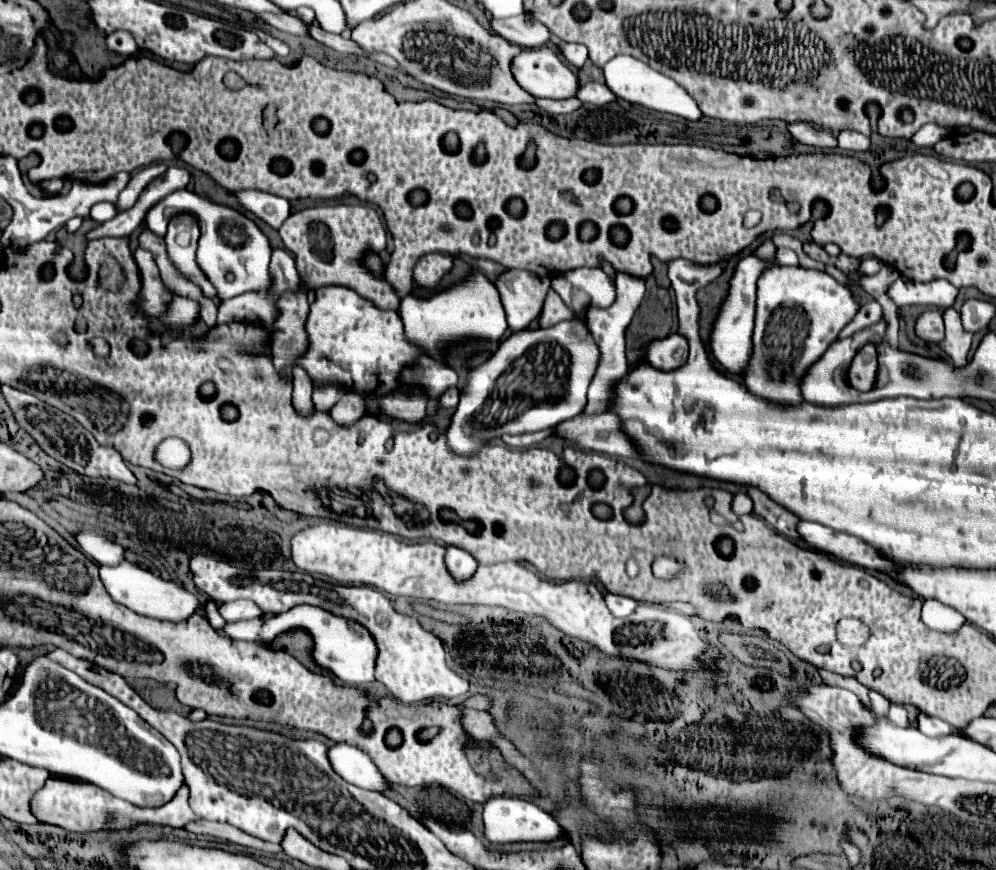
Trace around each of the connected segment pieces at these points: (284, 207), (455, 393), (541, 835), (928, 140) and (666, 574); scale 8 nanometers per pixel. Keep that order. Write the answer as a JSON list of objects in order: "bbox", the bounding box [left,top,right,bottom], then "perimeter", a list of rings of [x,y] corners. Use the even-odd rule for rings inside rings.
[{"bbox":[239,190,289,228],"perimeter":[[[241,190],[239,192],[239,202],[253,212],[257,218],[265,220],[273,228],[281,228],[281,224],[287,220],[289,212],[289,202],[281,196],[261,192],[261,190]]]},{"bbox":[441,388,459,408],"perimeter":[[[449,388],[443,396],[441,396],[441,408],[455,408],[459,402],[459,390],[457,388]]]},{"bbox":[483,798,563,844],"perimeter":[[[493,798],[485,804],[483,812],[483,822],[485,822],[485,834],[491,842],[505,844],[505,842],[551,842],[557,838],[563,838],[563,828],[557,824],[557,820],[547,814],[545,810],[537,808],[535,804],[529,804],[525,800],[515,800],[515,798]]]},{"bbox":[913,124,953,148],"perimeter":[[[925,124],[917,134],[913,134],[913,142],[917,144],[917,146],[921,146],[921,148],[929,148],[929,146],[933,146],[935,142],[939,142],[941,138],[945,138],[945,136],[949,136],[953,132],[953,128],[943,128],[943,126],[939,126],[939,124]]]},{"bbox":[651,556,685,580],"perimeter":[[[657,556],[651,564],[653,576],[661,578],[661,580],[673,580],[679,576],[679,572],[685,570],[685,564],[679,562],[679,558],[675,556]]]}]

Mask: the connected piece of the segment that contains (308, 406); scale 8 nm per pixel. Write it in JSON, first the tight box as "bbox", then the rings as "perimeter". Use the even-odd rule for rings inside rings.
{"bbox":[293,368,315,416],"perimeter":[[[295,368],[293,374],[295,374],[293,376],[293,408],[299,416],[313,416],[315,404],[311,400],[311,392],[313,392],[311,380],[301,368]]]}

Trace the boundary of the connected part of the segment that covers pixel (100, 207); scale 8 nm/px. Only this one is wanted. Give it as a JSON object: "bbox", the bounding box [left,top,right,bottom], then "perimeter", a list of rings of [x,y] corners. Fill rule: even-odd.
{"bbox":[91,202,115,222],"perimeter":[[[97,202],[91,208],[91,218],[95,222],[107,222],[115,216],[115,206],[111,202]]]}

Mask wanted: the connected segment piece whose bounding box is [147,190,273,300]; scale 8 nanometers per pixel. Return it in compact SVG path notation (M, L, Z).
M177 190L163 198L159 204L155 204L147 212L147 226L159 234L165 236L167 222L175 214L193 214L201 228L199 238L199 250L197 250L197 264L207 274L207 278L213 282L213 286L219 292L221 300L239 296L249 290L267 290L271 284L269 276L269 258L271 258L271 244L269 238L263 234L263 230L245 214L241 214L235 208L217 204L205 196L199 196L191 190Z

